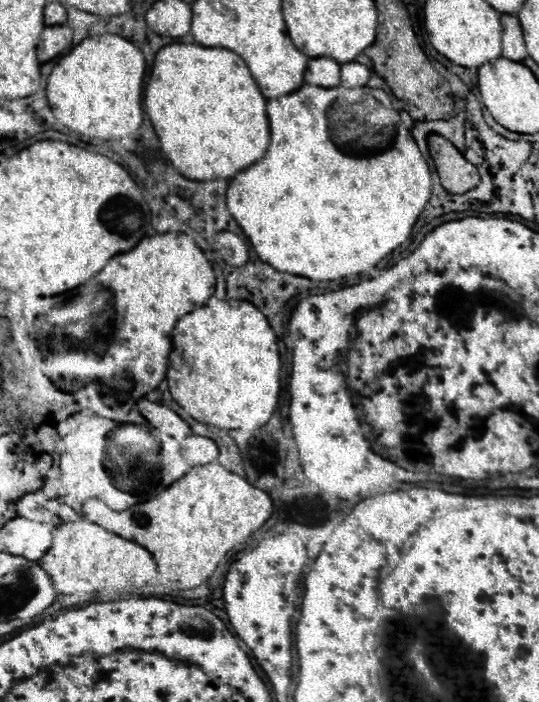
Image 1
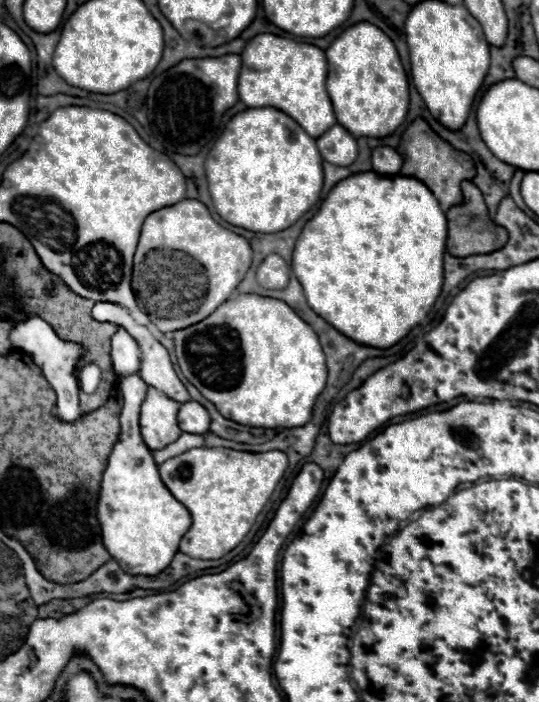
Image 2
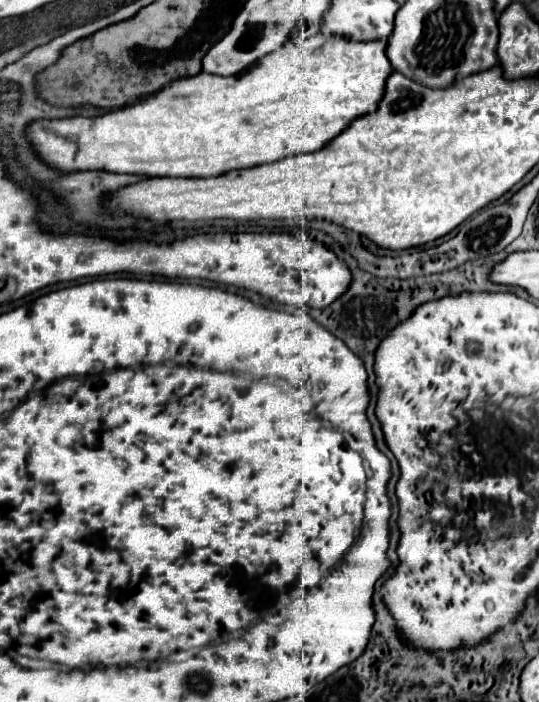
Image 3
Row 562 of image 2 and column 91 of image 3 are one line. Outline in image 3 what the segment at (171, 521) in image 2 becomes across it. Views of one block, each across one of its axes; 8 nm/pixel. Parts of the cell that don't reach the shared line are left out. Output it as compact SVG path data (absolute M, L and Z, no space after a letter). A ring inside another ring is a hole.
M316 34L312 38L306 38L304 42L292 38L284 48L260 58L256 64L246 68L240 74L234 76L214 76L208 72L200 72L200 76L190 76L190 80L176 80L172 88L164 88L164 92L156 92L156 96L150 96L148 100L136 100L136 104L120 108L116 112L110 112L110 116L98 116L96 120L84 120L84 118L72 118L72 120L40 120L40 124L28 126L28 138L42 156L44 162L48 162L52 168L58 170L92 170L100 168L106 172L124 172L124 174L146 174L146 176L182 176L182 178L198 178L198 176L218 176L230 170L240 168L252 168L266 162L276 162L286 156L302 154L302 152L316 152L324 148L332 138L336 138L352 120L358 116L370 114L378 108L378 102L384 96L384 86L388 76L394 72L390 60L386 58L386 46L388 40L370 40L370 42L354 42L346 36L326 36Z

